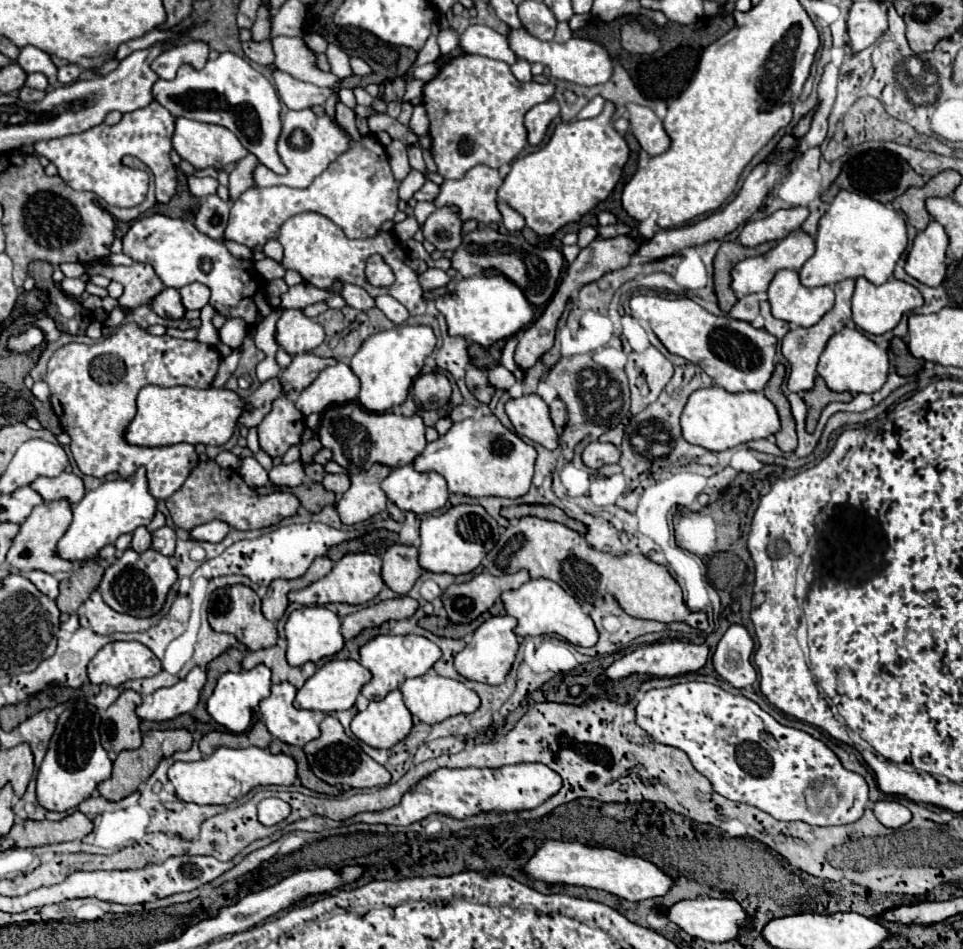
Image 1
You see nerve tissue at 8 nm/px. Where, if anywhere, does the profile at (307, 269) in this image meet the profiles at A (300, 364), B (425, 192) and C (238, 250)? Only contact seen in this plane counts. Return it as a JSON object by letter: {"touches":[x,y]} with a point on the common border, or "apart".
{"A":"apart","B":"apart","C":"apart"}

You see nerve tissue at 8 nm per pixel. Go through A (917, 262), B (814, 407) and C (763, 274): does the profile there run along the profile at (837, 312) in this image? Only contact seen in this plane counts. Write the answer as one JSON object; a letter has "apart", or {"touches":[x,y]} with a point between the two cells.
{"A":"apart","B":{"touches":[813,385]},"C":"apart"}

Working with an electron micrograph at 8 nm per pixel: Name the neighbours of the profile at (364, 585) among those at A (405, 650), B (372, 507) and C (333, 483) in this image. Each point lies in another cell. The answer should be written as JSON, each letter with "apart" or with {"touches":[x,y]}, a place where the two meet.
{"A":"apart","B":"apart","C":"apart"}

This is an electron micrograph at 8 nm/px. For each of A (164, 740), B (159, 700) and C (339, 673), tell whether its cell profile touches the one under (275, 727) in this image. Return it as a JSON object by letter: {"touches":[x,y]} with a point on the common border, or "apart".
{"A":"apart","B":"apart","C":{"touches":[296,705]}}

